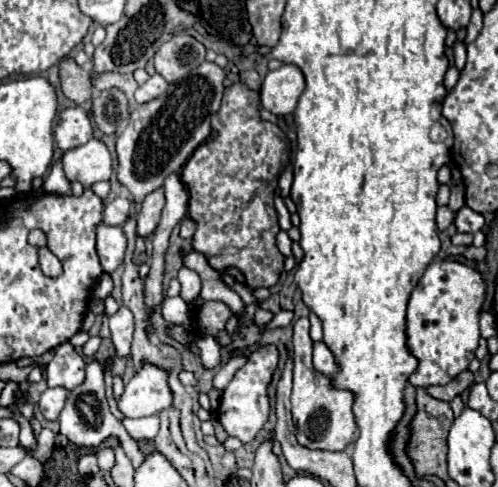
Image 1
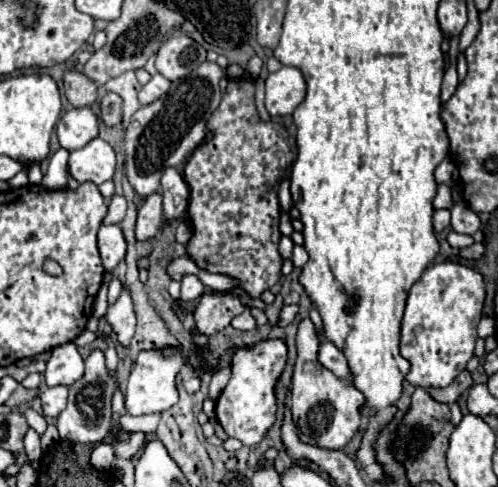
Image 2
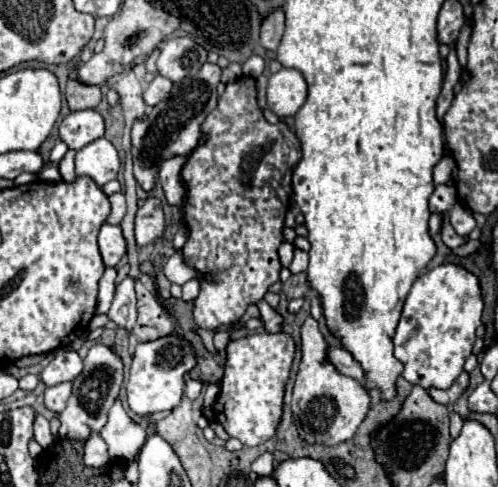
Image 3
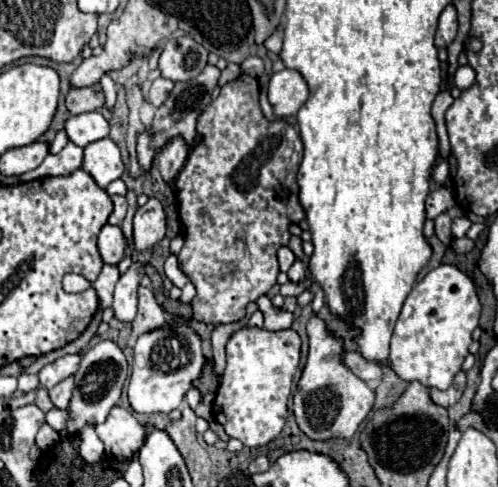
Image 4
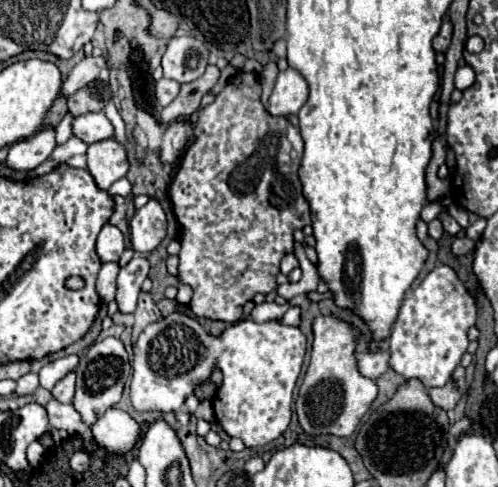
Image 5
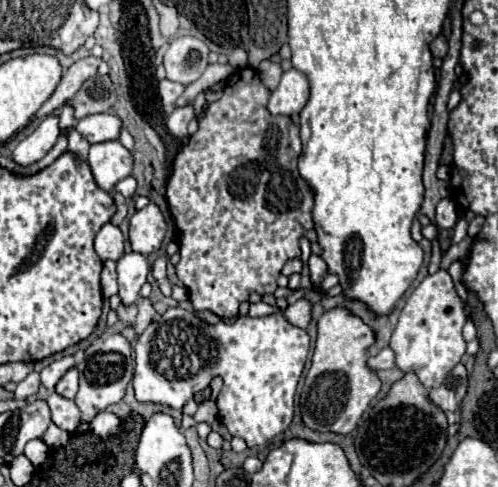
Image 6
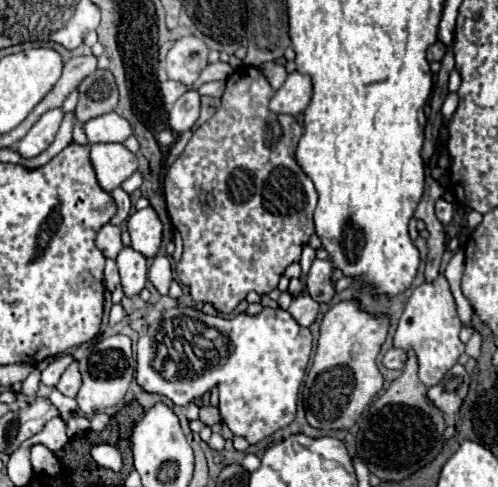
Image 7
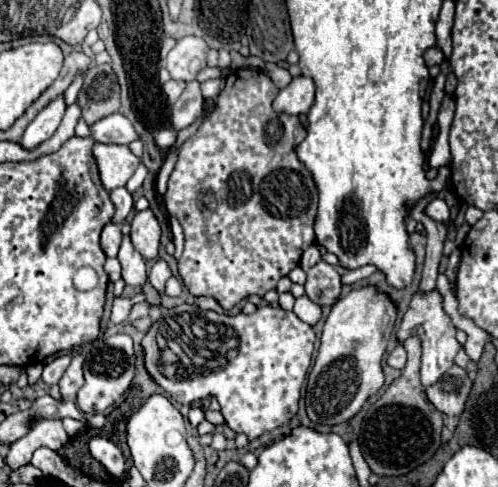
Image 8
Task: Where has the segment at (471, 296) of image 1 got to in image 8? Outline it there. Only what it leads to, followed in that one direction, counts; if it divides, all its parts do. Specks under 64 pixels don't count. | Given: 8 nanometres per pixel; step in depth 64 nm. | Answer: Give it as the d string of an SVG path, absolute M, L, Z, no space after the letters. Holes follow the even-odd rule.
M434 288L430 292L422 292L418 290L412 300L410 306L402 318L402 324L398 328L397 339L403 343L410 336L418 336L422 342L422 368L420 368L420 378L424 386L432 386L448 368L452 368L454 364L454 356L458 354L458 350L462 348L460 342L456 340L456 326L452 324L450 316L446 314L444 306L442 306L442 294Z

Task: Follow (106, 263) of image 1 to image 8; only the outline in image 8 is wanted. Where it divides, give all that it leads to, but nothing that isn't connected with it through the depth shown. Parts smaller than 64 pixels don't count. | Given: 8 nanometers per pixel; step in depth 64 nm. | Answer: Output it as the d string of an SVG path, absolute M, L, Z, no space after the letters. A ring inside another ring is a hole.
M106 224L102 234L100 234L100 246L104 250L106 256L116 256L118 254L118 248L120 248L120 242L122 242L122 224Z

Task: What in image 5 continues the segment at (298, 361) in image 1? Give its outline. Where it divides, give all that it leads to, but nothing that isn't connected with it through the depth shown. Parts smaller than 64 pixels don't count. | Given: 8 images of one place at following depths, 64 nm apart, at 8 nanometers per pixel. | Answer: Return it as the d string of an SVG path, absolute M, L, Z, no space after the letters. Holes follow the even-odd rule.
M318 316L312 322L314 342L310 354L310 366L304 374L302 386L296 398L296 414L302 430L310 436L350 436L360 424L362 416L370 410L378 388L374 380L368 380L356 372L354 360L354 338L356 330L332 316Z

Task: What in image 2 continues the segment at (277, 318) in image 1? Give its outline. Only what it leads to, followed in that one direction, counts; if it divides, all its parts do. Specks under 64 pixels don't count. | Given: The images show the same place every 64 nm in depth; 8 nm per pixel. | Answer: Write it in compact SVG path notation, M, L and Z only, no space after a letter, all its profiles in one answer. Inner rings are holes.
M298 304L284 305L280 312L278 326L285 327L290 324L295 319L298 310Z

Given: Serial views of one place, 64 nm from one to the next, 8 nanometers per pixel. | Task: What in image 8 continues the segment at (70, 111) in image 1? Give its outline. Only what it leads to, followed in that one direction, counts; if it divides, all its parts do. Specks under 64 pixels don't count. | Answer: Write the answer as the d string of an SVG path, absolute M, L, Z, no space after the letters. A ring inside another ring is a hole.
M118 112L94 122L90 126L90 136L96 142L104 142L104 144L130 144L132 140L138 138L130 120Z

